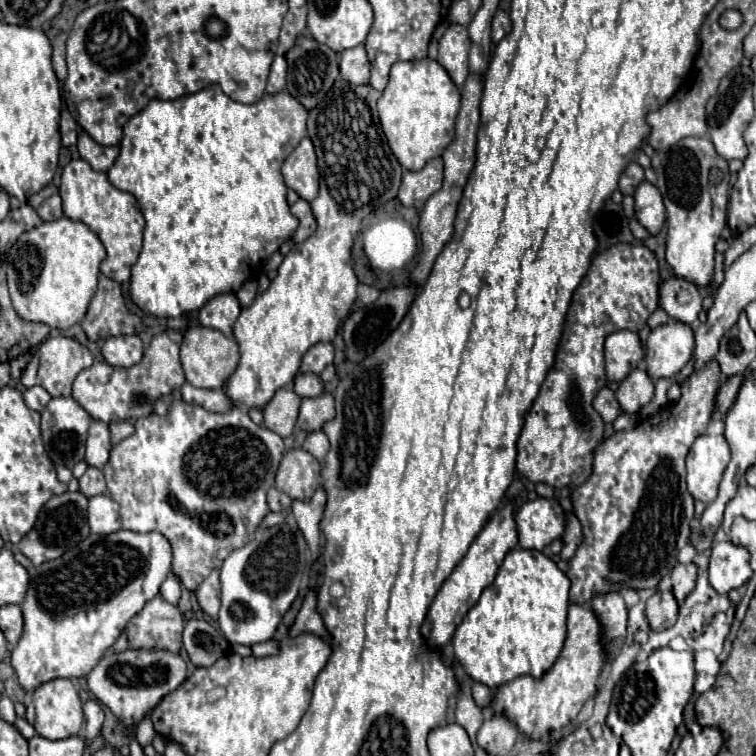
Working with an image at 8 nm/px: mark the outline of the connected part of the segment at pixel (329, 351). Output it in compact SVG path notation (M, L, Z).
M317 343L313 345L299 367L299 373L315 373L321 375L321 371L333 361L333 345L331 343Z

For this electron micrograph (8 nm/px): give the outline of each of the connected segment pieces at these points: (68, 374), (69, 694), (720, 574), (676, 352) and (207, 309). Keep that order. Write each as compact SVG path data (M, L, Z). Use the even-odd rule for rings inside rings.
M59 335L59 337L51 337L51 339L45 339L45 341L39 345L37 353L31 357L29 365L25 367L25 371L23 371L23 375L21 375L21 383L23 383L25 387L41 385L41 387L47 389L53 397L59 397L59 395L69 397L75 377L77 377L83 369L91 367L93 361L95 361L95 359L93 359L91 351L89 351L85 345L81 345L79 341L75 341L75 339L71 339L71 337L61 337L61 335Z
M53 679L39 689L33 691L29 705L27 705L27 715L25 719L35 727L37 735L45 739L67 739L73 735L79 735L81 723L83 723L83 709L81 709L81 699L79 693L73 685L71 679Z
M729 541L715 543L711 561L709 561L709 583L711 587L727 595L733 589L739 589L753 577L749 565L749 551L745 547L733 545Z
M671 319L665 325L655 327L647 337L647 373L651 379L673 377L691 359L695 349L695 331L691 325Z
M225 293L221 297L213 297L201 311L199 311L199 323L203 327L211 327L221 331L225 337L233 339L233 325L241 313L239 301L233 293Z

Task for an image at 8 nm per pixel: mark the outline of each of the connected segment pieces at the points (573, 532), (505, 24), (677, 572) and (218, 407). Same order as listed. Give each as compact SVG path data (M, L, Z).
M567 515L567 529L565 529L565 535L563 535L563 549L561 549L561 559L569 561L577 547L581 545L583 541L583 527L581 527L581 521L575 517L575 515Z
M497 9L497 13L493 15L493 43L499 43L509 33L511 33L511 19L503 9Z
M689 563L689 565L677 565L671 571L671 585L673 585L671 591L673 591L673 595L675 595L675 599L677 599L679 605L693 591L695 579L697 579L697 567L693 563Z
M185 383L181 387L181 395L183 401L189 405L199 405L203 409L207 409L209 413L227 413L233 405L233 401L227 397L227 393L223 389L197 389L189 383Z

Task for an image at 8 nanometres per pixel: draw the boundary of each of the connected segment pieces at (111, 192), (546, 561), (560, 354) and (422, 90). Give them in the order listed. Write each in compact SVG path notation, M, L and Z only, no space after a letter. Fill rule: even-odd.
M73 159L65 165L59 195L63 199L65 217L85 223L101 239L107 251L107 257L101 263L101 273L117 283L127 283L131 277L131 267L141 251L141 235L145 227L145 219L137 207L135 197L113 187L107 179L107 173L93 171L91 165L83 159Z
M515 547L507 553L491 586L485 589L453 635L455 659L479 683L499 687L519 675L541 677L559 657L567 637L569 577L541 551Z
M617 243L593 257L593 263L583 277L581 285L573 293L573 301L567 311L563 335L559 341L555 365L547 373L531 411L525 415L525 423L517 441L517 471L533 483L547 483L555 489L569 487L575 489L583 485L593 473L593 457L597 447L605 439L605 423L601 415L593 409L595 395L607 385L605 365L603 365L603 341L609 333L629 329L639 331L645 327L649 315L659 305L659 265L655 253L645 245Z
M427 57L417 63L401 61L393 65L389 85L377 101L377 109L387 143L405 169L421 171L429 159L441 157L451 145L455 139L459 99L457 85L437 61Z

